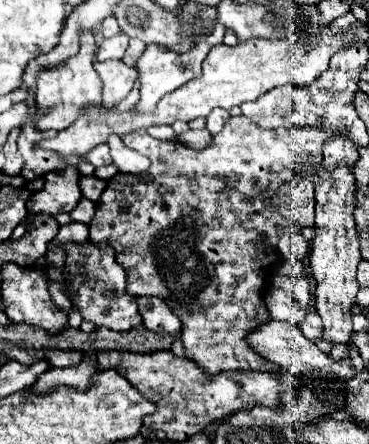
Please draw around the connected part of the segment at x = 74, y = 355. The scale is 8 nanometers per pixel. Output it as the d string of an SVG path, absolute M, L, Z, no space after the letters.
M47 350L45 358L51 366L67 368L67 366L77 366L81 362L81 352L79 350Z

